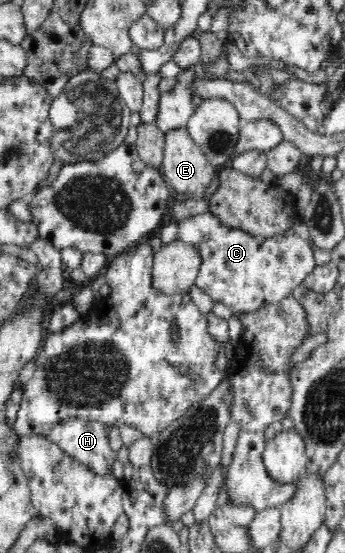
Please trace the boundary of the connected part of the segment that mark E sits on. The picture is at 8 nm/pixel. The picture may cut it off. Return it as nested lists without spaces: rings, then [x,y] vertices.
[[[186,128],[168,132],[165,134],[165,138],[163,166],[159,169],[164,181],[172,192],[187,194],[192,199],[204,199],[203,196],[205,196],[207,188],[213,184],[213,178],[220,168],[209,162],[207,155],[198,148]]]

